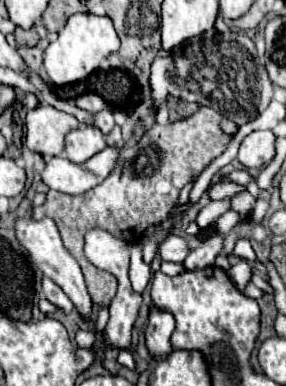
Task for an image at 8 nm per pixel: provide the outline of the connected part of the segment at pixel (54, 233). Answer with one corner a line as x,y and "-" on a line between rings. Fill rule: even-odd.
30,216
16,220
16,236
22,242
22,246
30,252
30,259
32,267
38,267
42,270
44,276
52,278
64,292
66,296
74,302
76,310
86,318
92,312
92,300
88,296
86,284
84,284
84,276
82,270
78,266
78,262
68,254
68,250
64,248
58,228
50,218
42,218
42,220
32,220

